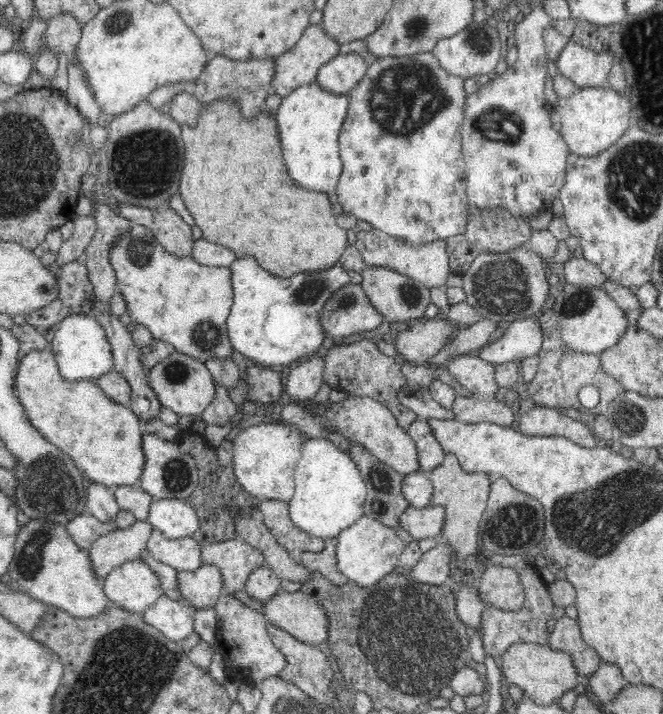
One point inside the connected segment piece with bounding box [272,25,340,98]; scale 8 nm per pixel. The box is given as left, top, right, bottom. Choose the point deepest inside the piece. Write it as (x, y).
(299, 66)

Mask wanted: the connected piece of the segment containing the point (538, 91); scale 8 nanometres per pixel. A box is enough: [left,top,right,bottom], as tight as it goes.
[461,7,570,218]

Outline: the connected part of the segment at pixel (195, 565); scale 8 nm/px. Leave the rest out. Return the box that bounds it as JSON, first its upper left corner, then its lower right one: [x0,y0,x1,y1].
[146,529,203,572]

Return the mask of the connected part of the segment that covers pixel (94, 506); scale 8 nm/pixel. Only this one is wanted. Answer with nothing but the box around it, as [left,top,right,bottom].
[85,481,120,521]

